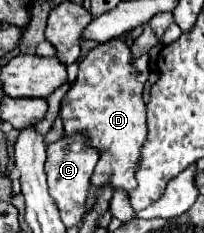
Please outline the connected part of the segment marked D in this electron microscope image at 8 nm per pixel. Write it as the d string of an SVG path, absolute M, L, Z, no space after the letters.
M112 39L108 43L96 45L78 67L80 69L78 69L76 83L68 89L68 93L60 103L60 117L64 123L64 137L82 133L90 141L90 145L100 153L100 159L92 175L92 187L88 193L88 211L92 211L100 189L110 187L114 191L116 189L132 191L136 187L136 167L140 165L140 157L142 157L140 149L148 137L146 103L142 101L142 89L144 89L144 83L148 81L150 65L148 65L148 55L134 59L132 49L124 39Z

